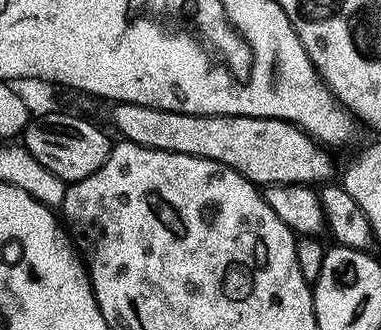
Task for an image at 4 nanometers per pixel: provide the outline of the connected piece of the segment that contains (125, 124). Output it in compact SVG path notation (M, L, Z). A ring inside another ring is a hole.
M118 103L110 121L118 128L118 137L143 145L145 149L163 149L219 161L235 169L241 177L259 187L267 185L317 186L331 180L334 165L325 148L290 121L271 117L204 117L193 113L173 113L147 105Z

